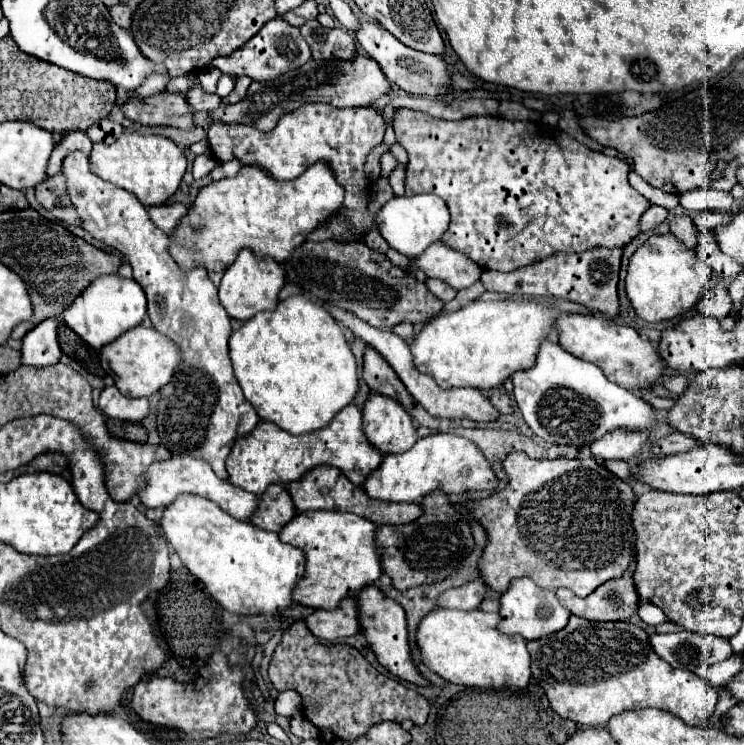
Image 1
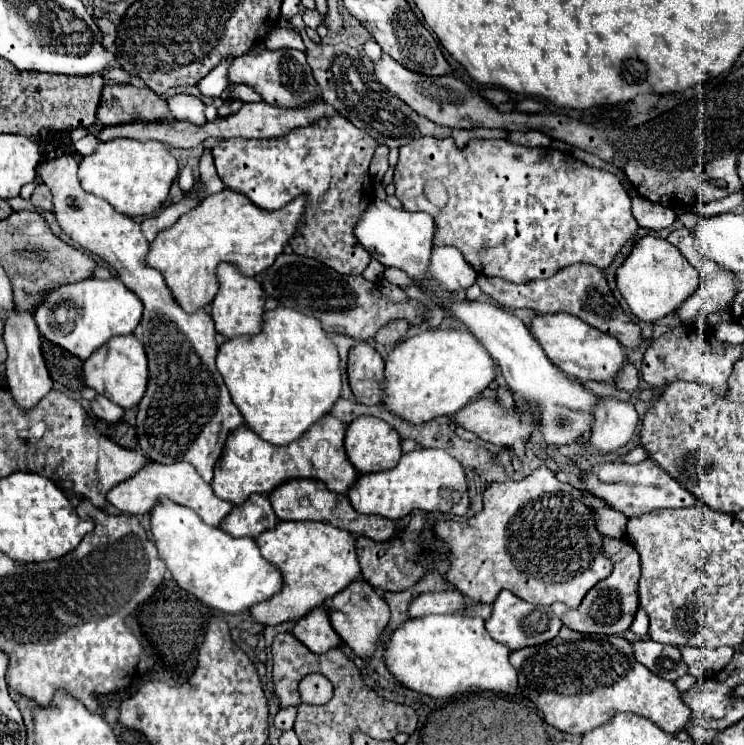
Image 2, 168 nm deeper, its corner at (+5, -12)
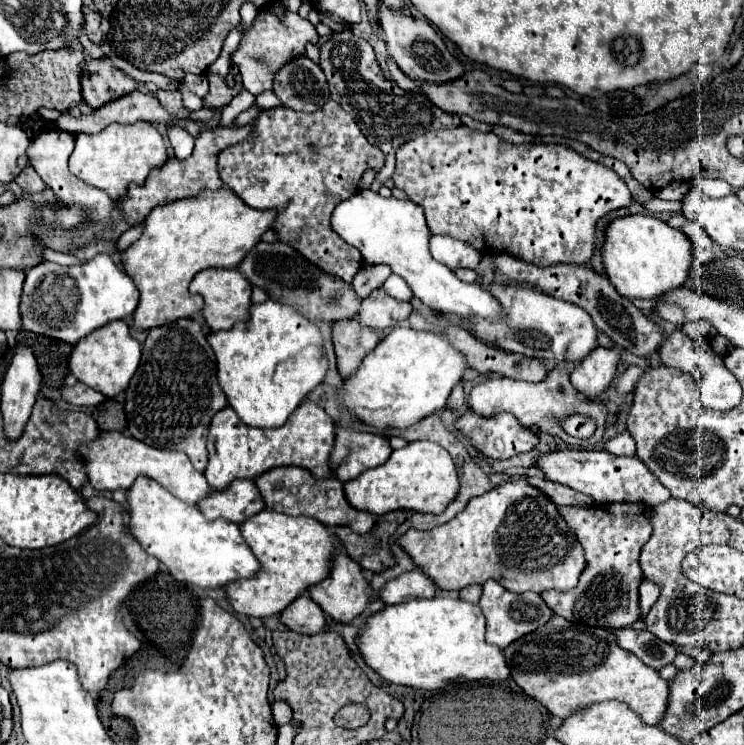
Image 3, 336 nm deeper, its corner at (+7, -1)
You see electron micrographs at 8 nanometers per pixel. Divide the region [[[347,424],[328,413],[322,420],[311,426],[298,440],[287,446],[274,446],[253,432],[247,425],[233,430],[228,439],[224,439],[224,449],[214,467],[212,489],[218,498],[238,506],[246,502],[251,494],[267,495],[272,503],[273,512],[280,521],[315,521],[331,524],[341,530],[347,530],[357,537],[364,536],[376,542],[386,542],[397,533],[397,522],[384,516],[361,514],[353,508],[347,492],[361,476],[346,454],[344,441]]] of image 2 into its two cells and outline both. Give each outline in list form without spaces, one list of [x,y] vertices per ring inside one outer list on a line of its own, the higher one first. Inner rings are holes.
[[[328,413],[311,426],[298,440],[287,446],[274,446],[253,432],[247,425],[233,430],[224,439],[224,449],[214,467],[212,489],[218,498],[238,506],[251,494],[269,495],[288,480],[307,478],[321,480],[335,494],[347,495],[361,476],[346,454],[344,441],[347,424]]]
[[[297,478],[288,480],[267,495],[272,503],[273,512],[280,521],[315,521],[331,524],[341,530],[347,530],[357,537],[364,536],[376,542],[386,542],[397,533],[397,522],[384,516],[361,514],[353,508],[347,495],[335,494],[321,480]]]

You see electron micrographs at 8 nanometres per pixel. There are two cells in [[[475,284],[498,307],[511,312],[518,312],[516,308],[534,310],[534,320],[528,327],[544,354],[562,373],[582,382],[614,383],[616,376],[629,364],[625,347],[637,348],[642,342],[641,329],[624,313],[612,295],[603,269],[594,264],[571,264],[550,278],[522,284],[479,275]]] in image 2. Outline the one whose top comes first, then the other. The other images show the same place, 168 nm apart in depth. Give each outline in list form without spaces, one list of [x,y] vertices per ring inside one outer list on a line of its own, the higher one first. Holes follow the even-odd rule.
[[[571,264],[558,270],[550,278],[531,280],[522,284],[513,284],[503,278],[479,275],[475,284],[478,284],[491,302],[511,312],[518,312],[516,308],[530,308],[534,310],[532,314],[568,313],[577,316],[593,328],[613,336],[623,347],[637,348],[642,342],[641,329],[636,321],[624,313],[612,295],[603,269],[594,267],[594,264]]]
[[[559,312],[534,314],[532,317],[534,320],[532,324],[529,322],[528,327],[544,349],[544,354],[562,370],[562,373],[570,377],[578,378],[582,382],[593,380],[600,383],[614,383],[616,376],[629,364],[625,347],[621,346],[618,340],[586,324],[577,316]]]

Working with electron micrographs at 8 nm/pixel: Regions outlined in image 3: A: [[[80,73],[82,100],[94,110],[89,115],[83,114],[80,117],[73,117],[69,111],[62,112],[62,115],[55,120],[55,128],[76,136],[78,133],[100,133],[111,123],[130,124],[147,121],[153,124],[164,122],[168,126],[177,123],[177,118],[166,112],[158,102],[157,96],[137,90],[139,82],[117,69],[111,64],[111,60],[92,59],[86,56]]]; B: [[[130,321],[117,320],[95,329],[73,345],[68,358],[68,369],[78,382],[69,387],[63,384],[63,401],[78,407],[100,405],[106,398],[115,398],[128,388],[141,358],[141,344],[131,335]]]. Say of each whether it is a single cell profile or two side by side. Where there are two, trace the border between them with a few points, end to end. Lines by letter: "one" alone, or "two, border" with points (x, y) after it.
A: two, border (136, 90), (127, 92), (114, 100), (109, 100), (94, 110)
B: two, border (78, 382), (83, 382), (107, 397)

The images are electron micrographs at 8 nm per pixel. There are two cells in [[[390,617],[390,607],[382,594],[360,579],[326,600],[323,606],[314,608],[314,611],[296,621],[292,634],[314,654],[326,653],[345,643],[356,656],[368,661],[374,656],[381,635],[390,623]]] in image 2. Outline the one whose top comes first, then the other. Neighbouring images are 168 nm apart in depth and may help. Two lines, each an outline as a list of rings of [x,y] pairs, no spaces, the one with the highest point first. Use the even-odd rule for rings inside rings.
[[[360,579],[352,582],[333,598],[326,600],[323,607],[328,610],[332,627],[343,643],[347,644],[352,652],[362,660],[368,661],[369,658],[372,658],[391,617],[390,607],[382,594]]]
[[[323,606],[314,608],[314,611],[309,612],[295,623],[292,634],[314,654],[326,653],[343,643],[332,627],[328,610]]]

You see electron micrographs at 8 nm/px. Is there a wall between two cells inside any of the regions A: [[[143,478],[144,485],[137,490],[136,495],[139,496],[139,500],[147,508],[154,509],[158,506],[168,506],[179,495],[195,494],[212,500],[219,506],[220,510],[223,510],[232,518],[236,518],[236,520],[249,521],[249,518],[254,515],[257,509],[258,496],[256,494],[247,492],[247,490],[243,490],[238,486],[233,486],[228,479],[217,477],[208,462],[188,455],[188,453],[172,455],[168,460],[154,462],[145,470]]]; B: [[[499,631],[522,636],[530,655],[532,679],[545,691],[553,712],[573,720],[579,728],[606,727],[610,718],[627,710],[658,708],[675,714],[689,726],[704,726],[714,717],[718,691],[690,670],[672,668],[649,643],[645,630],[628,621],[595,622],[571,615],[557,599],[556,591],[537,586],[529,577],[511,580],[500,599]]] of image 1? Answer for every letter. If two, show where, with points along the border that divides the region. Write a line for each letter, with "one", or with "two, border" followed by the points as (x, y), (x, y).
A: one
B: two, border (571, 615), (562, 628), (542, 637), (526, 641)

